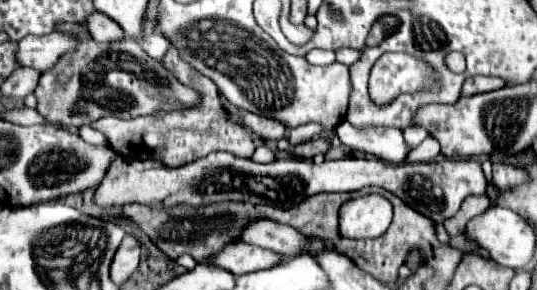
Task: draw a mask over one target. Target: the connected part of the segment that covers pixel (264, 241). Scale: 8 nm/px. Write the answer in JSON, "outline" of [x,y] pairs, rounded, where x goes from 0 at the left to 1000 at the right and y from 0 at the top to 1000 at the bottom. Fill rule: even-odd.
{"outline":[[[473,762],[451,797],[451,824],[469,845],[484,845],[492,859],[525,872],[525,879],[555,879],[574,866],[574,817],[566,817],[547,783],[514,769],[514,762]]]}

